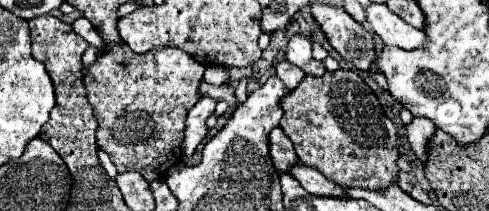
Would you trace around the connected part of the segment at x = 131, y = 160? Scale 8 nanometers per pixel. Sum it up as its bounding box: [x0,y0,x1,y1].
[83,42,205,182]

